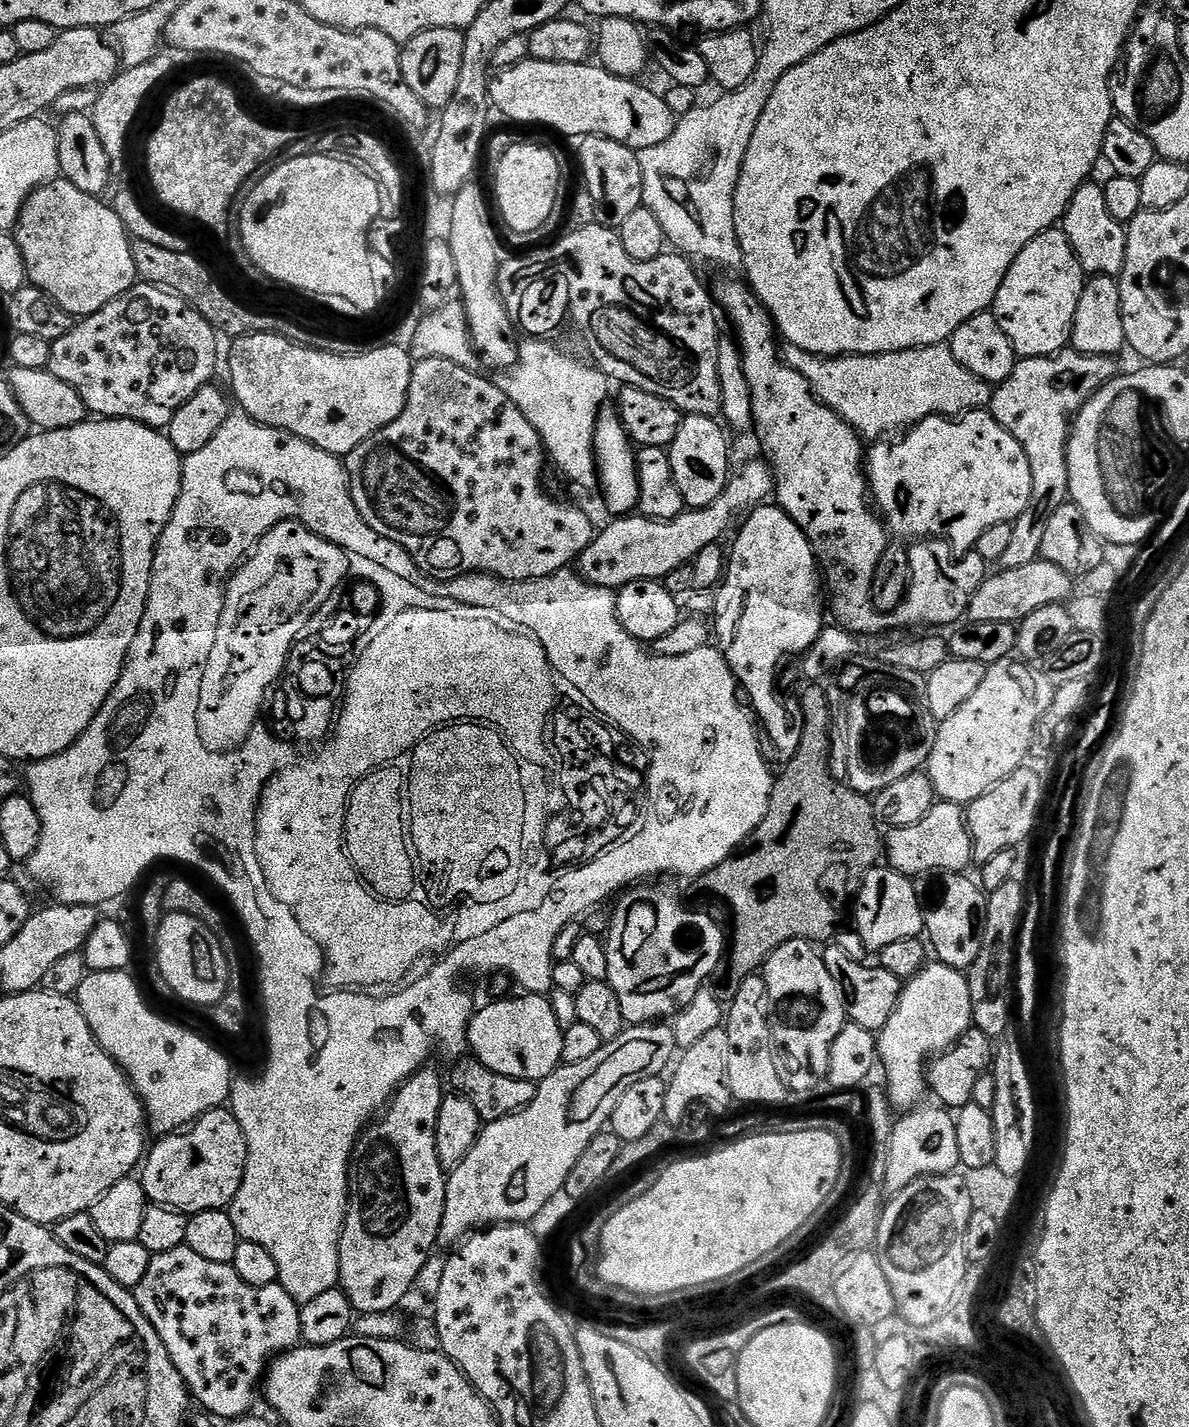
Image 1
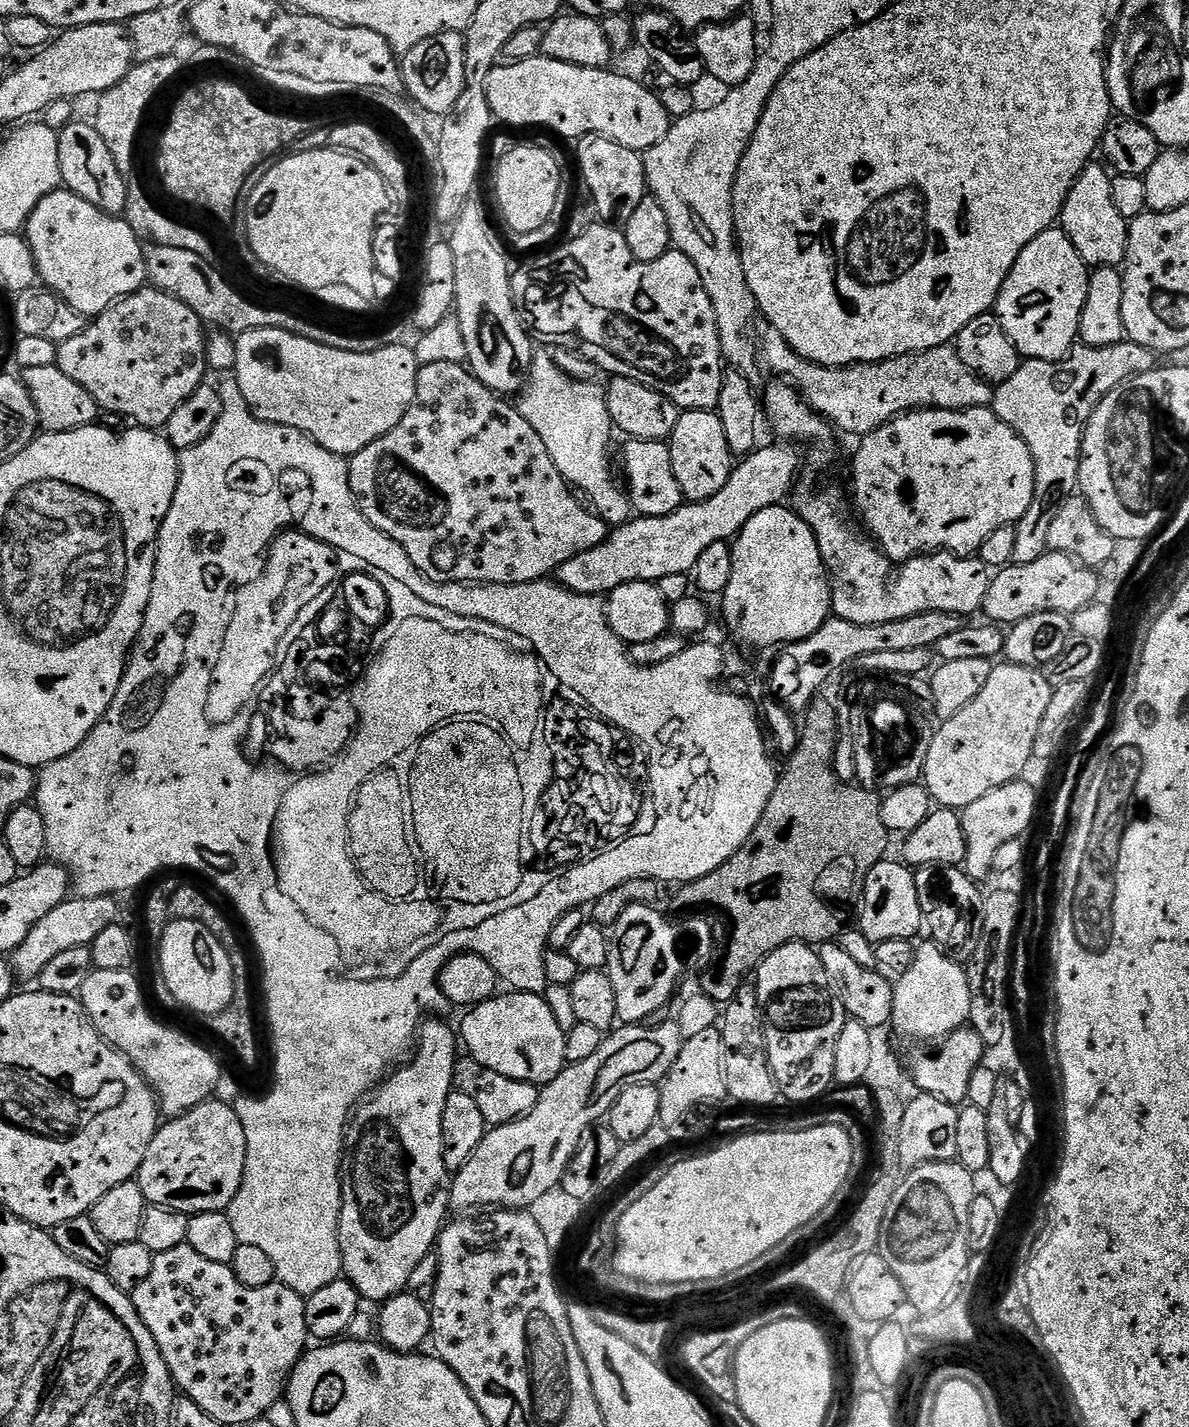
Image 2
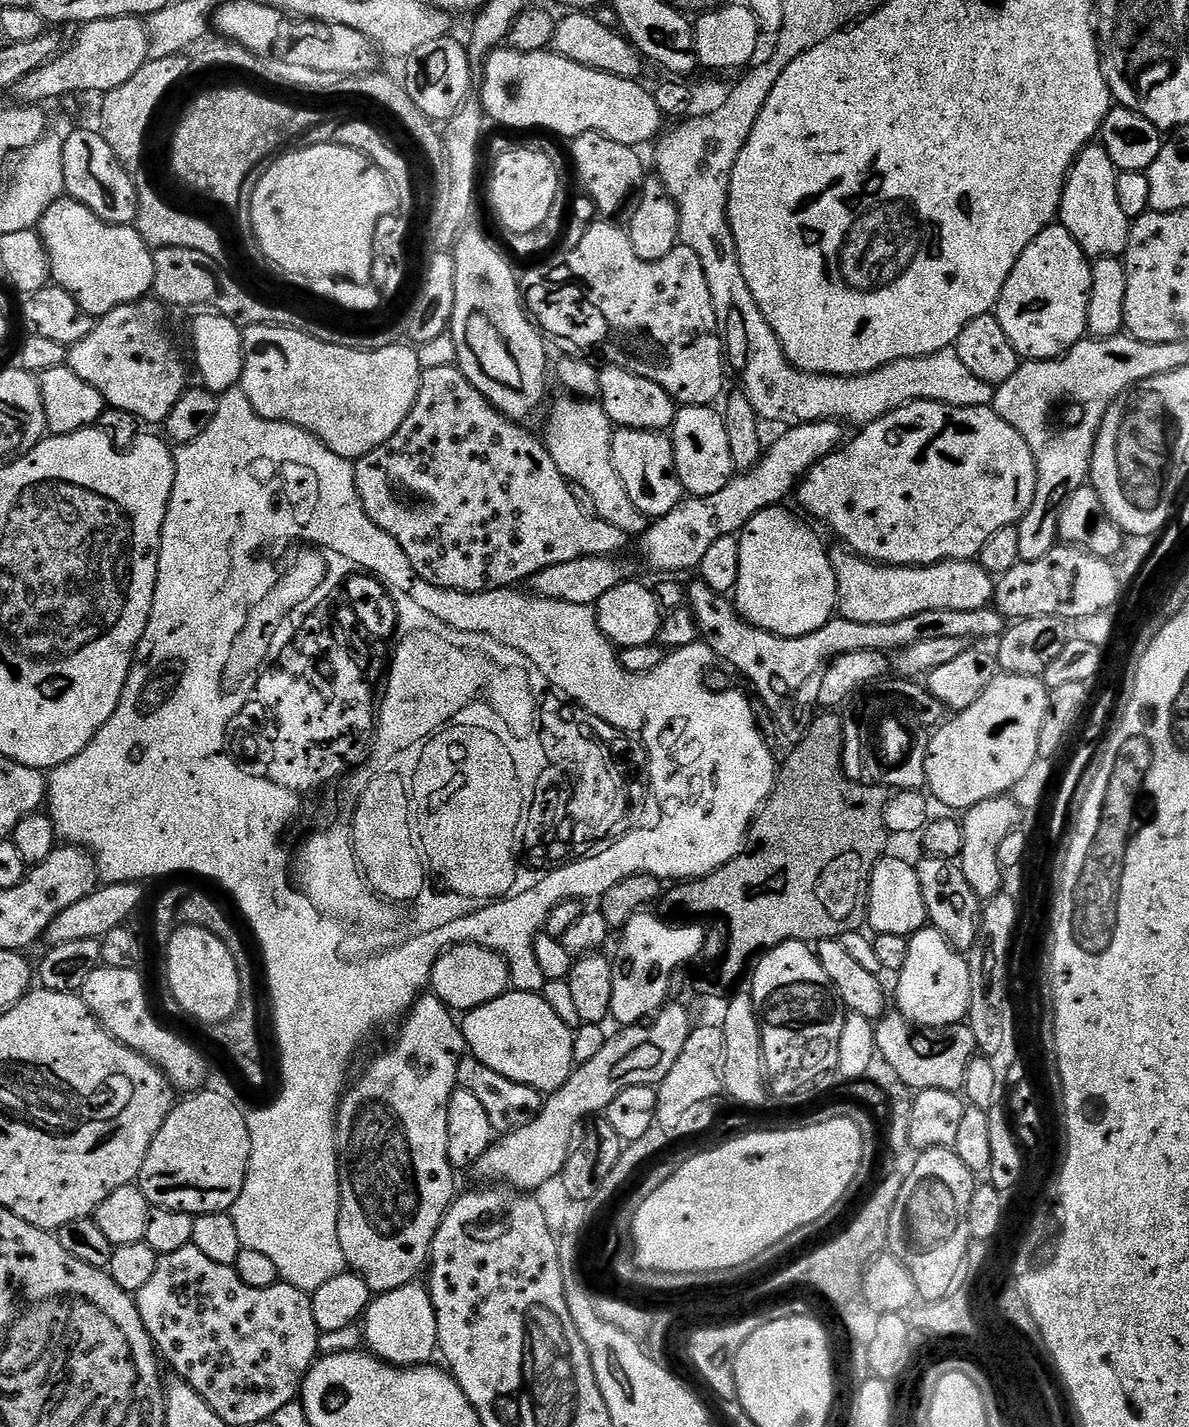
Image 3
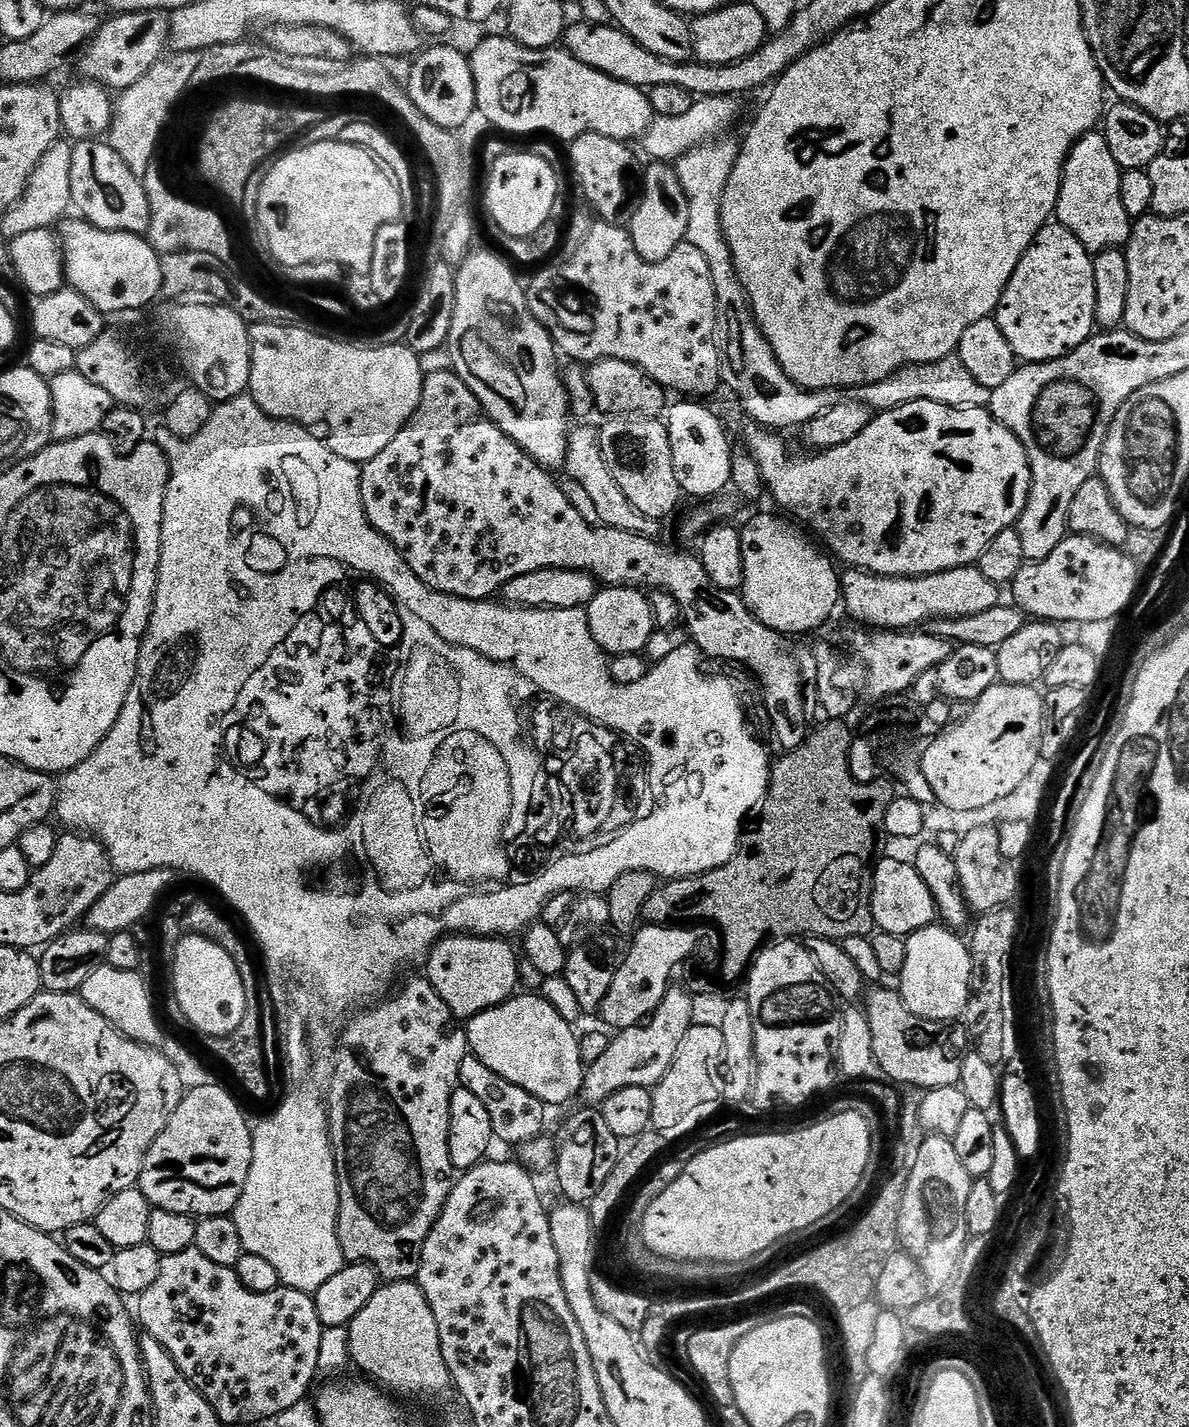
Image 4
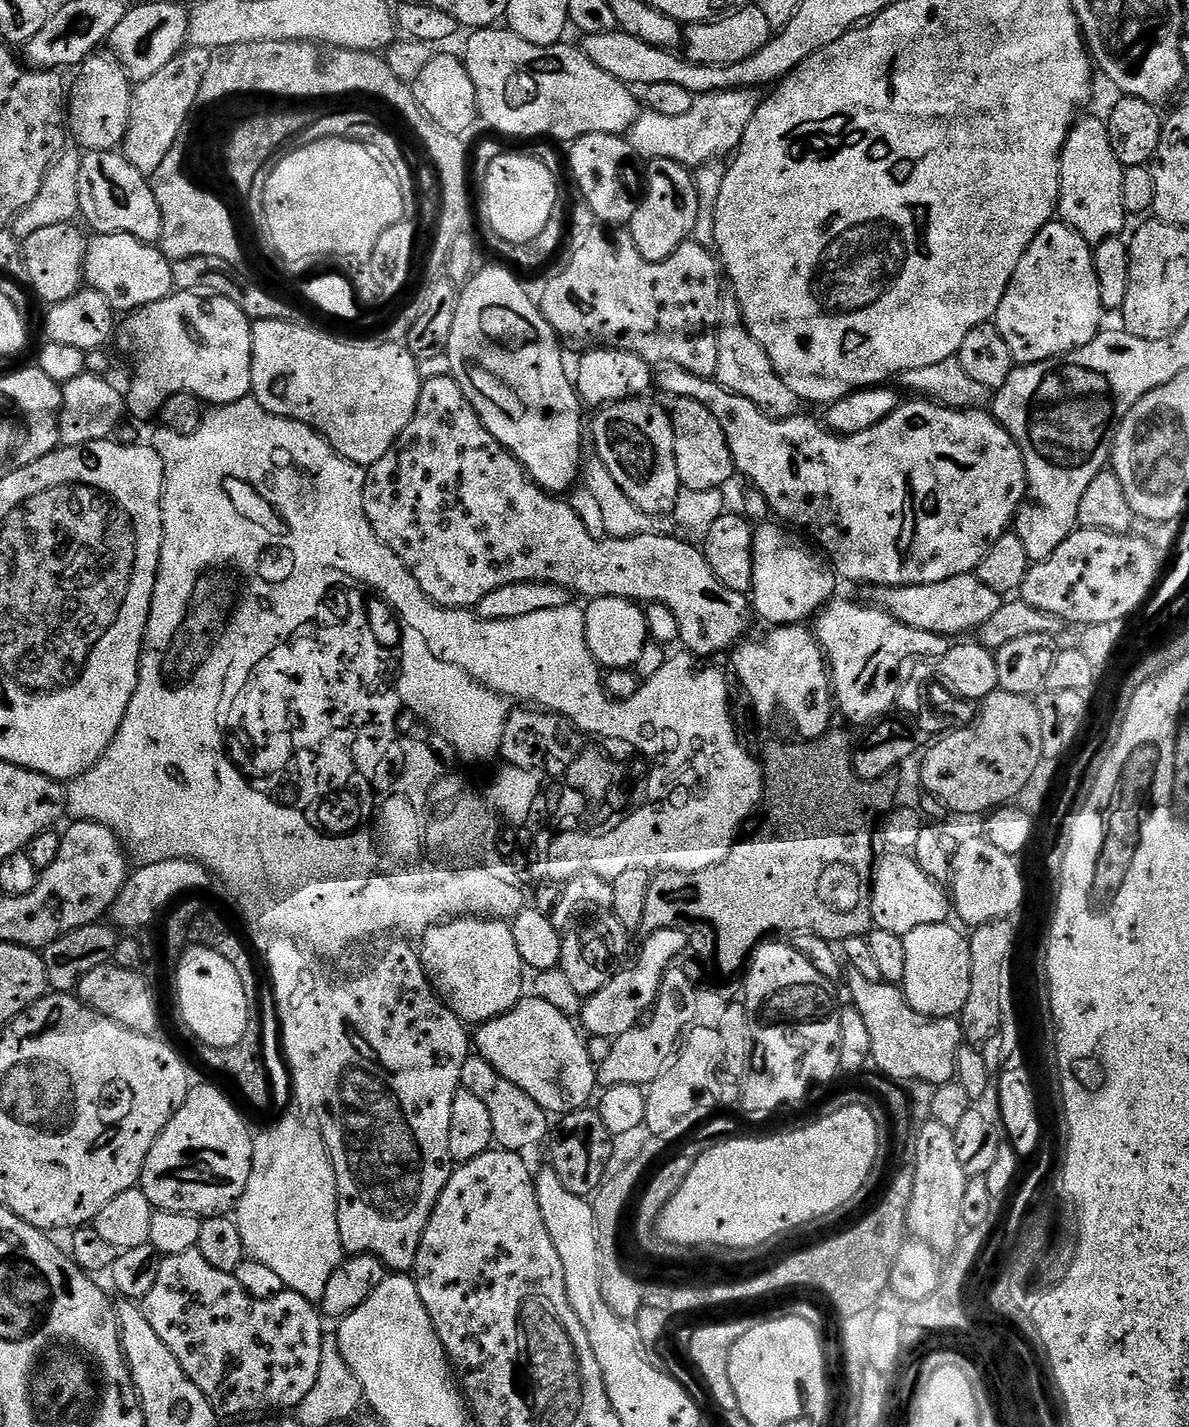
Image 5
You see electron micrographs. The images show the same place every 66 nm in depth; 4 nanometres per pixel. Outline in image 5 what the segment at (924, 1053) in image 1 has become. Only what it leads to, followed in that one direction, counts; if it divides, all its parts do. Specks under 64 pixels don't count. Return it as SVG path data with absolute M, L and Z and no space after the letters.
M955 923L918 926L906 934L906 974L903 990L906 1002L918 1014L927 1016L954 1016L963 1013L970 998L970 946L969 937L959 932Z

